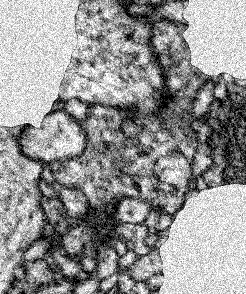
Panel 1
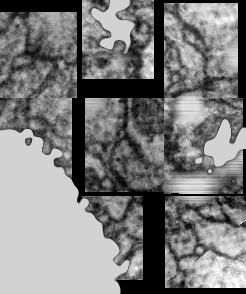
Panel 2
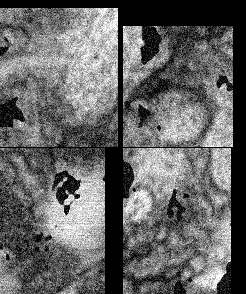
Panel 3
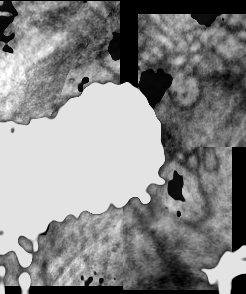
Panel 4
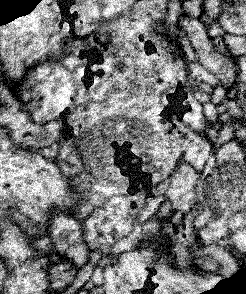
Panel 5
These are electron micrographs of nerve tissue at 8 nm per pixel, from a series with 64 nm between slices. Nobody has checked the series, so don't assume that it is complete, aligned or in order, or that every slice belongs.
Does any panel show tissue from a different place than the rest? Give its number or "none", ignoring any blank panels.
2

